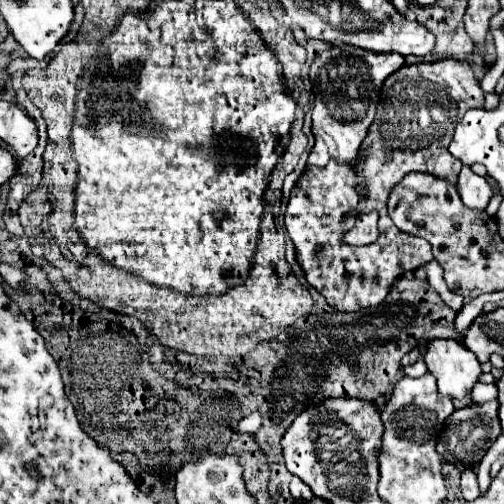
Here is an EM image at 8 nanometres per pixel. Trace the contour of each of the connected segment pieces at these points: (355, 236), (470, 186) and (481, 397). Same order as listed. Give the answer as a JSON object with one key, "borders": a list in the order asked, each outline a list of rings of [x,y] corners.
{"borders":[[[[377,211],[367,213],[367,215],[359,215],[355,227],[345,235],[345,243],[361,247],[361,245],[371,245],[377,241],[379,237],[379,229],[377,229],[377,219],[379,214]]],[[[463,167],[459,173],[457,191],[461,195],[461,201],[471,209],[485,209],[493,195],[493,189],[487,179],[475,175],[469,167]]],[[[477,382],[471,393],[471,399],[474,403],[487,403],[496,398],[498,395],[497,387],[494,383],[484,384]]]]}

